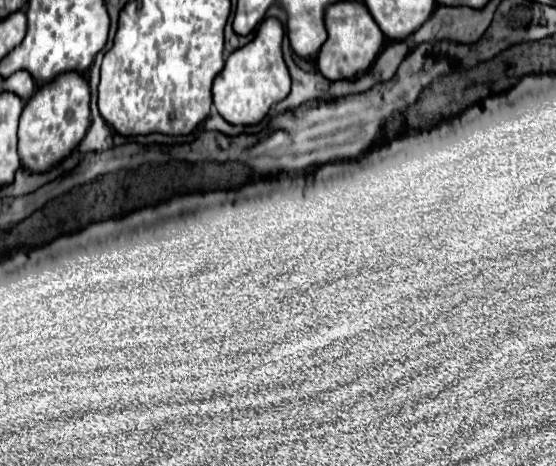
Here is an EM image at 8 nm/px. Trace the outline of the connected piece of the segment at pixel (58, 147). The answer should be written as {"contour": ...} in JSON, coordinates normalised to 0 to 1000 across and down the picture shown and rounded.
{"contour":[[[126,152],[126,157],[108,157],[97,174],[83,178],[79,187],[72,187],[47,221],[40,247],[36,247],[36,273],[32,273],[32,333],[40,341],[40,354],[58,367],[58,371],[79,371],[86,367],[97,350],[112,345],[115,337],[122,337],[133,315],[147,303],[147,294],[155,290],[162,273],[162,187],[155,178],[151,165],[144,165],[140,157]]]}

